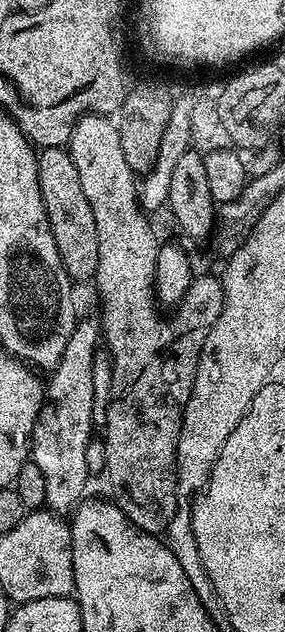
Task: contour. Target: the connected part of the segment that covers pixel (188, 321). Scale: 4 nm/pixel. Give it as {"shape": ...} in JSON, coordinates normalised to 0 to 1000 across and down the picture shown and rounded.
{"shape":[[[298,180],[267,196],[256,198],[256,207],[235,226],[235,236],[249,253],[263,253],[263,266],[277,272],[277,291],[291,296],[291,310],[305,310],[305,323],[319,323],[319,342],[333,342],[333,367],[347,367],[347,386],[396,386],[418,383],[411,377],[425,373],[425,367],[446,367],[446,354],[453,354],[453,386],[425,386],[446,389],[446,427],[432,427],[432,443],[418,443],[411,449],[382,453],[361,446],[361,462],[347,467],[354,476],[354,492],[347,502],[354,506],[354,527],[361,530],[365,546],[375,549],[382,565],[396,571],[396,612],[386,620],[386,642],[375,646],[375,665],[361,676],[361,698],[368,703],[368,741],[361,745],[365,755],[382,755],[382,763],[396,767],[393,793],[411,796],[411,802],[446,816],[446,823],[460,829],[484,832],[502,842],[544,845],[554,848],[575,847],[589,840],[600,829],[600,816],[614,816],[628,799],[621,785],[621,704],[628,703],[628,684],[635,682],[635,660],[649,650],[656,633],[670,627],[670,614],[684,601],[684,589],[691,587],[691,571],[705,566],[705,552],[733,530],[733,521],[754,513],[754,506],[768,506],[768,494],[782,494],[782,449],[775,440],[719,434],[681,438],[670,456],[656,456],[656,465],[642,468],[642,475],[604,492],[596,503],[565,503],[568,492],[551,481],[551,470],[537,465],[537,445],[544,443],[544,405],[558,388],[558,377],[547,377],[537,369],[540,359],[502,358],[502,342],[488,337],[488,288],[474,280],[474,272],[460,266],[460,259],[446,259],[446,247],[432,247],[432,234],[418,222],[418,209],[411,207],[411,195],[393,185],[365,180]]]}

